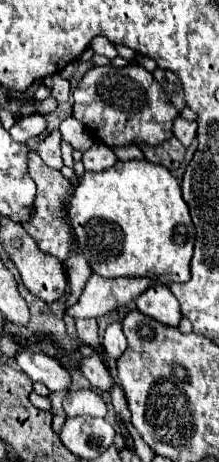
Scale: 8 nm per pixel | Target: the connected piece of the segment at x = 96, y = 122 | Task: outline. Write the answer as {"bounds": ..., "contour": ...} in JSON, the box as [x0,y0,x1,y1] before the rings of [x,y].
{"bounds":[72,64,178,146],"contour":[[[112,64],[94,66],[84,74],[72,96],[72,116],[106,146],[126,146],[138,140],[156,146],[172,138],[172,124],[178,110],[170,104],[154,76],[138,64],[128,64],[124,68],[116,68]]]}

